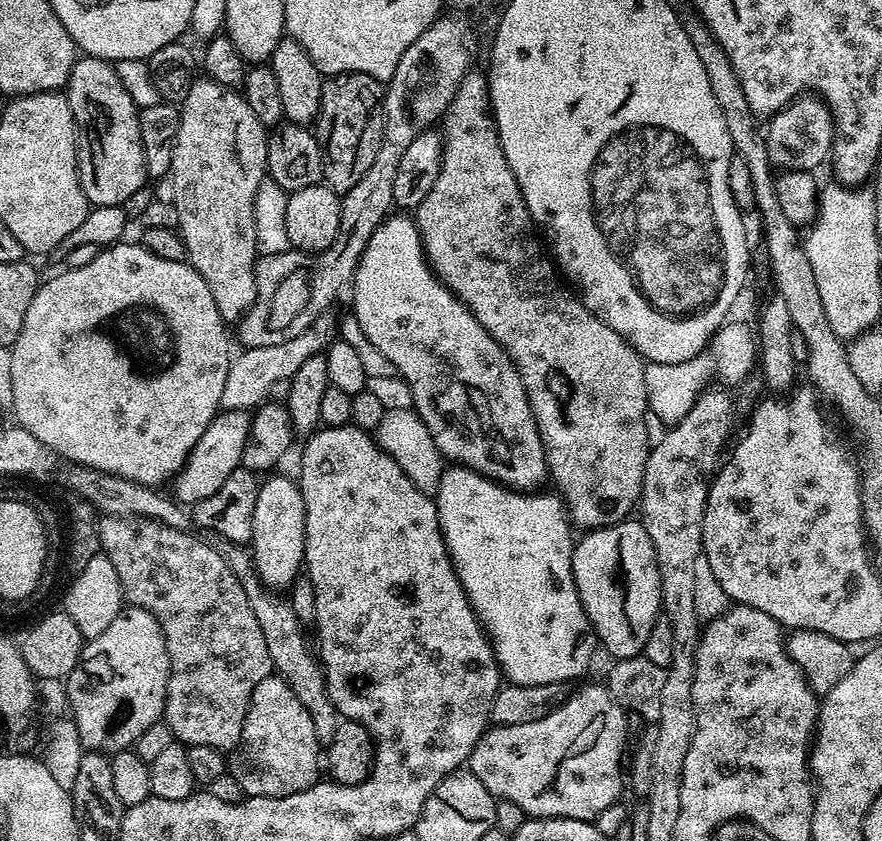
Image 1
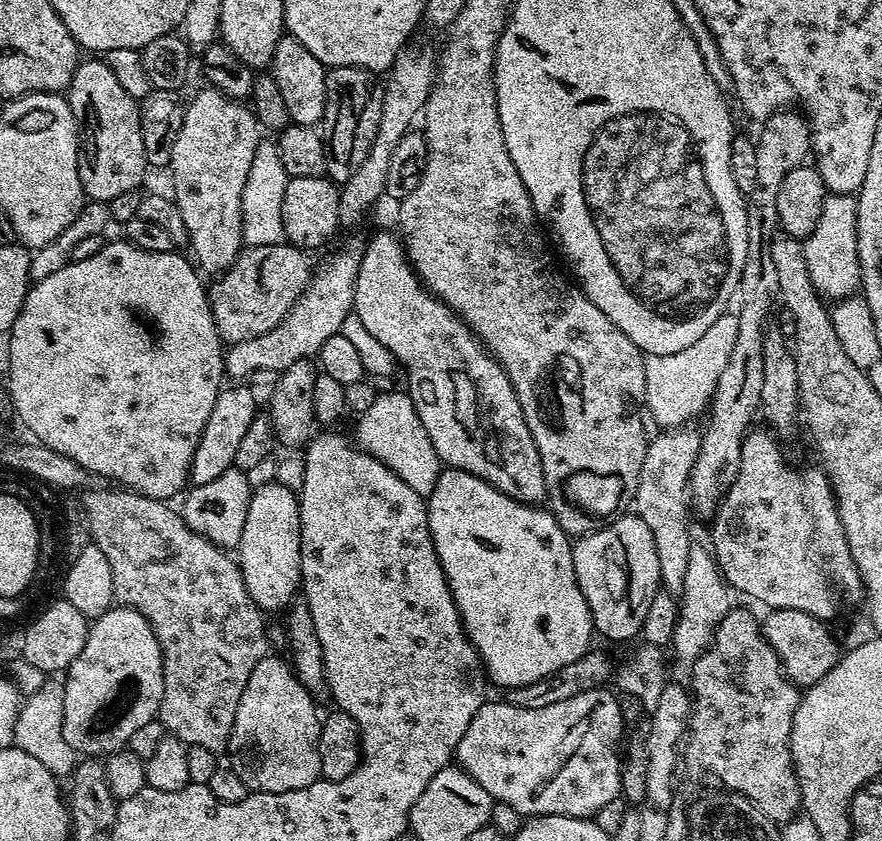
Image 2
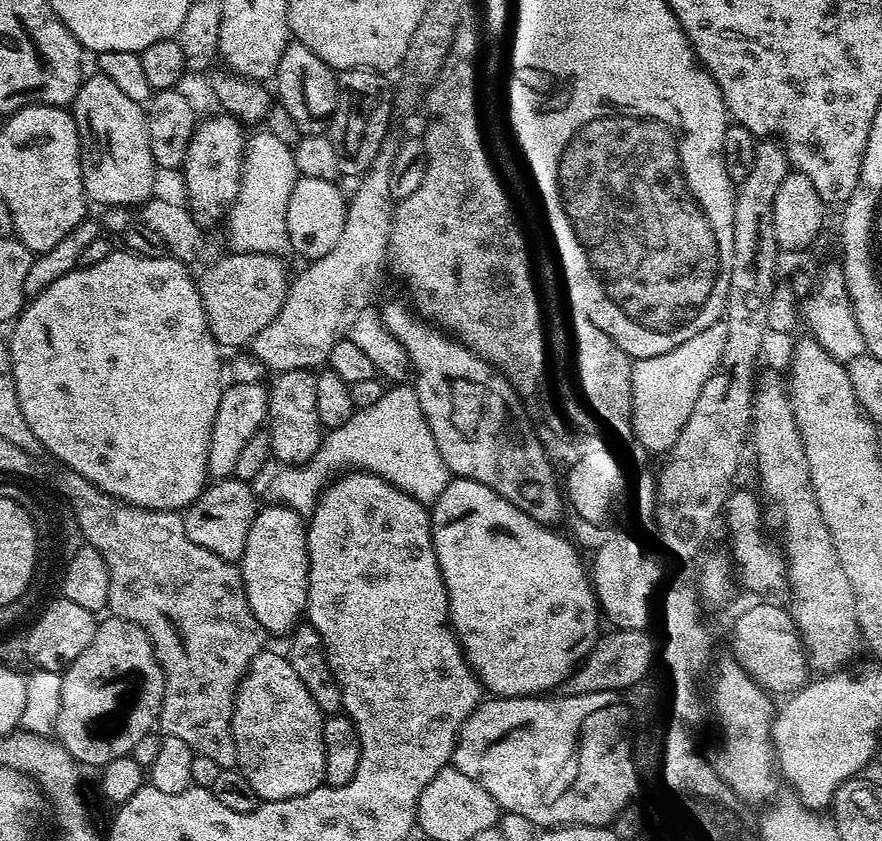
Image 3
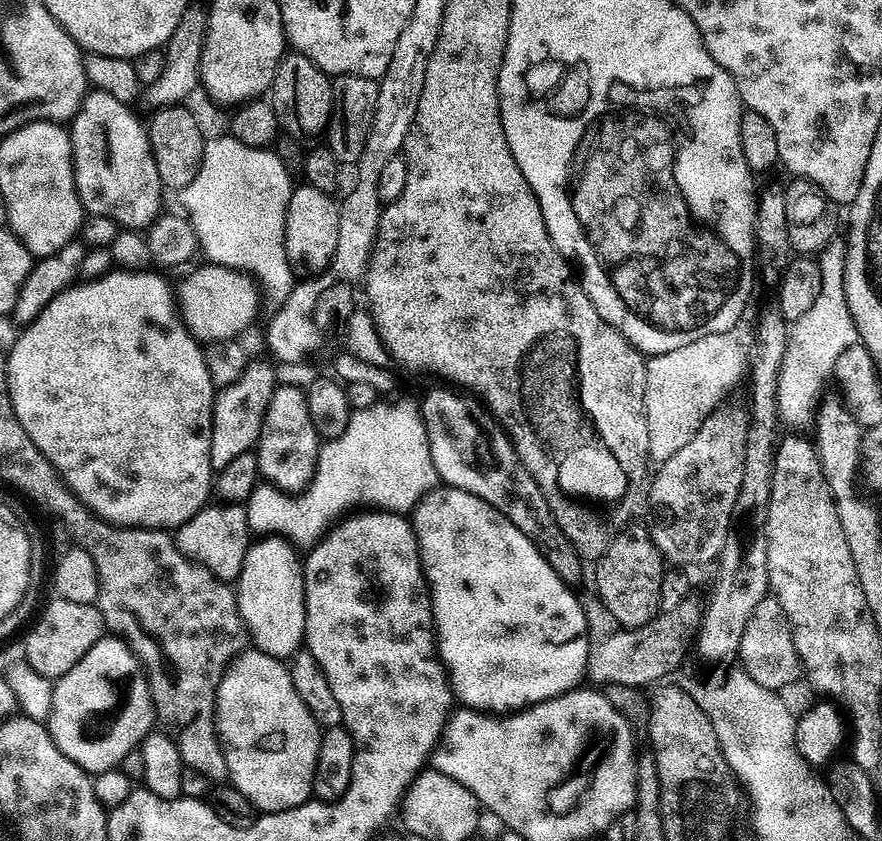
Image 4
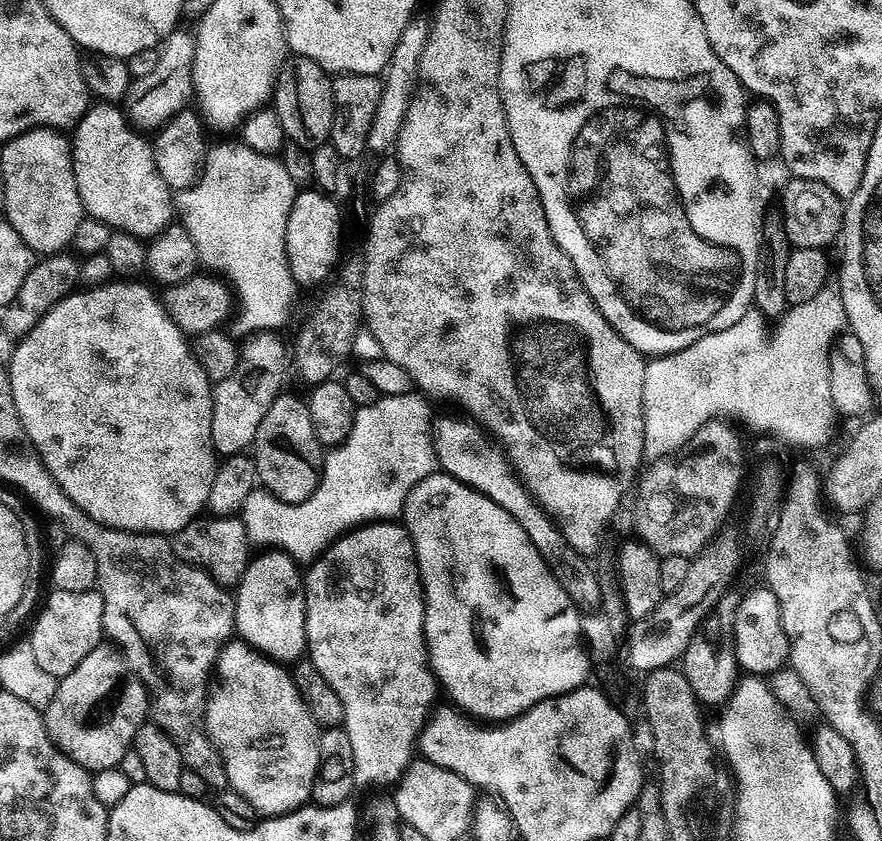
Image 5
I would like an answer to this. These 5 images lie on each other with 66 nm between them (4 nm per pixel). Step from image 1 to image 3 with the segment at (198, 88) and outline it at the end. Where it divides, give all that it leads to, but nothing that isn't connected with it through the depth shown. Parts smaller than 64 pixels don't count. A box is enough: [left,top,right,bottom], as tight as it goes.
[182,114,246,226]

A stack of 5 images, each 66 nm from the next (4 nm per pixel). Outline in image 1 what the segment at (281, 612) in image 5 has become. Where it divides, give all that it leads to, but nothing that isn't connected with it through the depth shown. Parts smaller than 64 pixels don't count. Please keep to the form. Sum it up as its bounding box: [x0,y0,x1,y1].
[250,475,306,590]

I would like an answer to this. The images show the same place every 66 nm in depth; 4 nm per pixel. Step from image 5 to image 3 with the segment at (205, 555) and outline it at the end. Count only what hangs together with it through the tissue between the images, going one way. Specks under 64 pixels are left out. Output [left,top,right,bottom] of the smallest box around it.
[182,478,258,561]

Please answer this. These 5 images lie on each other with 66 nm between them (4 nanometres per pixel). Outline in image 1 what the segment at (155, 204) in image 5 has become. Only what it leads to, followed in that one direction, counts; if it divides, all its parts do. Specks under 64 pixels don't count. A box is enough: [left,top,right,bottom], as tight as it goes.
[68,55,149,206]

